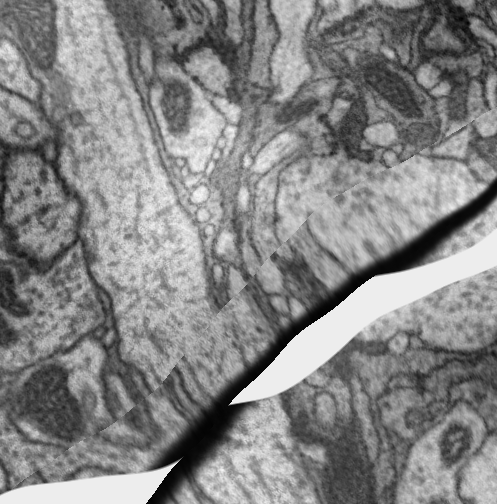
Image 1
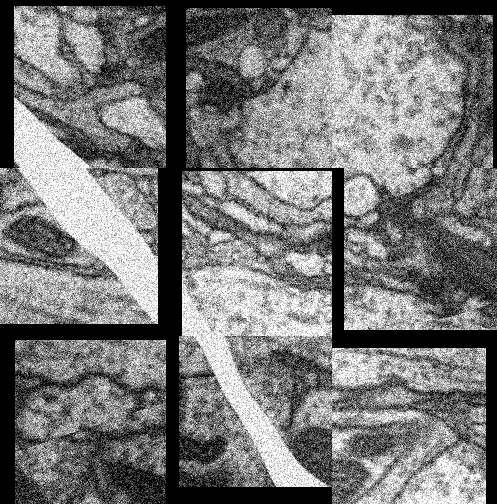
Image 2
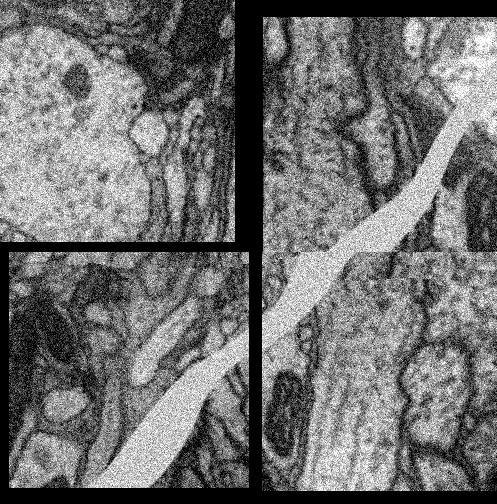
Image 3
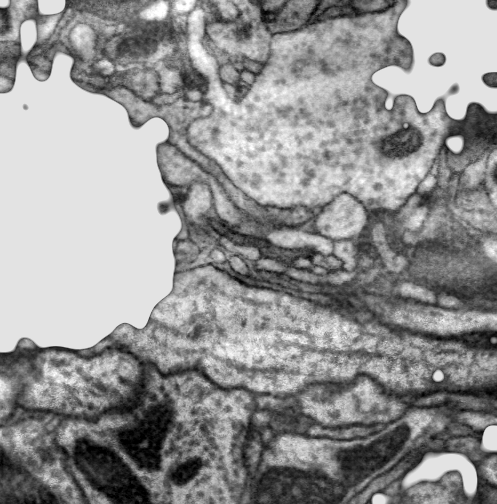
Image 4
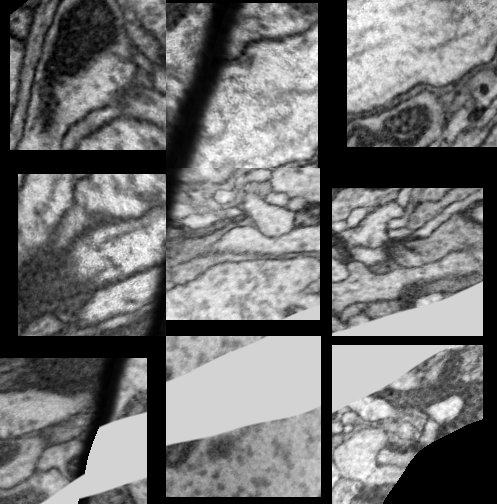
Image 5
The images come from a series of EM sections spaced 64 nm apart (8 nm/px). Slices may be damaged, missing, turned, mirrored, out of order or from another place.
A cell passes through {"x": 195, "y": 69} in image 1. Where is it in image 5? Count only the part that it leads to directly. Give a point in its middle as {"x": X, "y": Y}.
{"x": 369, "y": 234}

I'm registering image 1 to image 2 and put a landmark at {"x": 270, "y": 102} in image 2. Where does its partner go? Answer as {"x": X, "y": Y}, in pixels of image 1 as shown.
{"x": 351, "y": 162}

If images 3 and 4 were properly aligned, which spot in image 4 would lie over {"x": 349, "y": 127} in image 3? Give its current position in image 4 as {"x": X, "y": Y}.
{"x": 366, "y": 386}

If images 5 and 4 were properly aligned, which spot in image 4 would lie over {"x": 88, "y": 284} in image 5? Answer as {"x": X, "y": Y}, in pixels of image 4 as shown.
{"x": 435, "y": 346}

